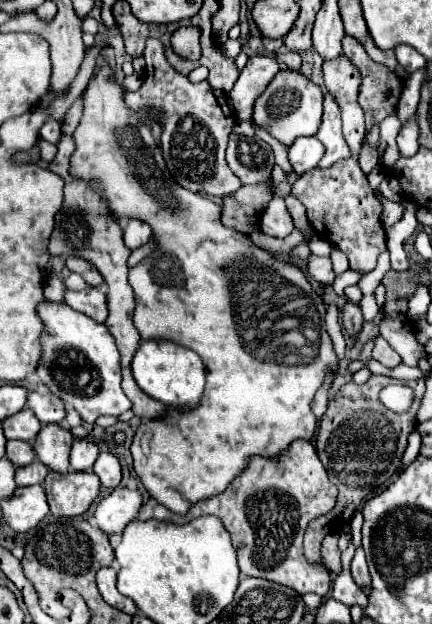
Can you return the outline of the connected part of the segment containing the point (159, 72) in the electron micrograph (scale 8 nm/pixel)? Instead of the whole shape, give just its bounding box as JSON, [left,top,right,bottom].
[126,38,242,198]

